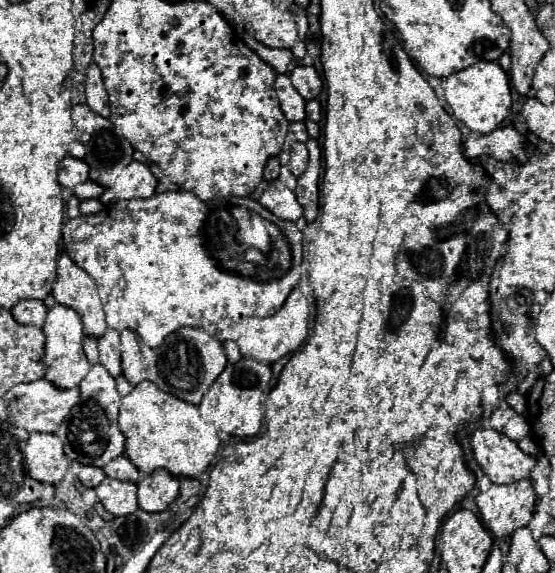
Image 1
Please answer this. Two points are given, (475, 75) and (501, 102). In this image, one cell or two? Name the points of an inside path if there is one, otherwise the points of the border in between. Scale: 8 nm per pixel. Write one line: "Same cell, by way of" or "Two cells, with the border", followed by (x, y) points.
Same cell, by way of (487, 90)

